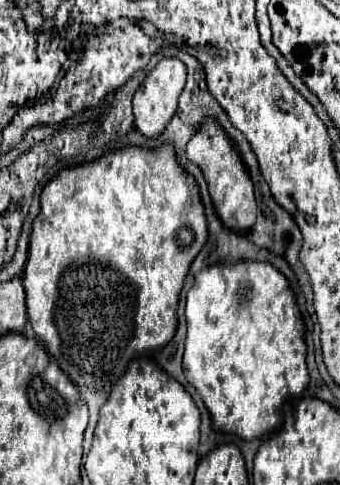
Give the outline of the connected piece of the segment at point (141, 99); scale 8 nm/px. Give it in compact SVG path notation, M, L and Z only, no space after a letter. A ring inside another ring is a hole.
M164 57L144 79L144 83L134 95L134 127L144 137L154 139L166 129L166 123L174 117L178 109L178 97L184 89L184 83L186 83L186 67L182 61L172 59L172 57Z

